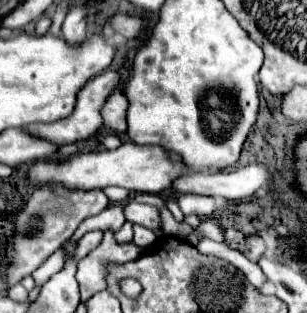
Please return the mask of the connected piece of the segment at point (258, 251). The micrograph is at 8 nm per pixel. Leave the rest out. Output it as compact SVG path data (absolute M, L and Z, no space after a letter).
M253 234L253 236L247 236L245 238L245 256L251 260L251 262L259 262L259 258L263 256L265 252L265 242L259 234Z

